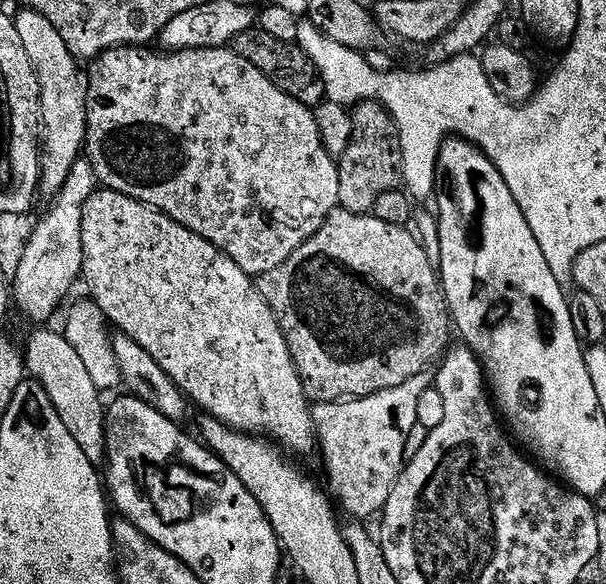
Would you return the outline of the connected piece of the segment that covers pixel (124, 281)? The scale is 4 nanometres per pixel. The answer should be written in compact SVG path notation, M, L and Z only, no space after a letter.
M100 187L91 195L89 202L85 202L85 214L81 214L81 246L85 246L85 258L83 259L82 279L87 280L87 288L90 299L107 315L108 321L124 336L133 338L175 385L183 391L184 396L192 405L204 408L206 415L213 420L220 420L230 428L236 428L238 432L246 432L248 436L266 438L274 442L284 453L295 456L311 456L317 452L317 437L315 434L315 419L311 413L313 404L307 399L303 389L303 380L299 376L297 366L291 357L291 351L287 345L285 334L265 298L259 292L259 285L233 258L229 258L217 246L213 246L205 238L193 234L193 230L185 230L173 218L169 218L163 212L150 208L148 204L137 202L125 194L115 192L111 188Z

